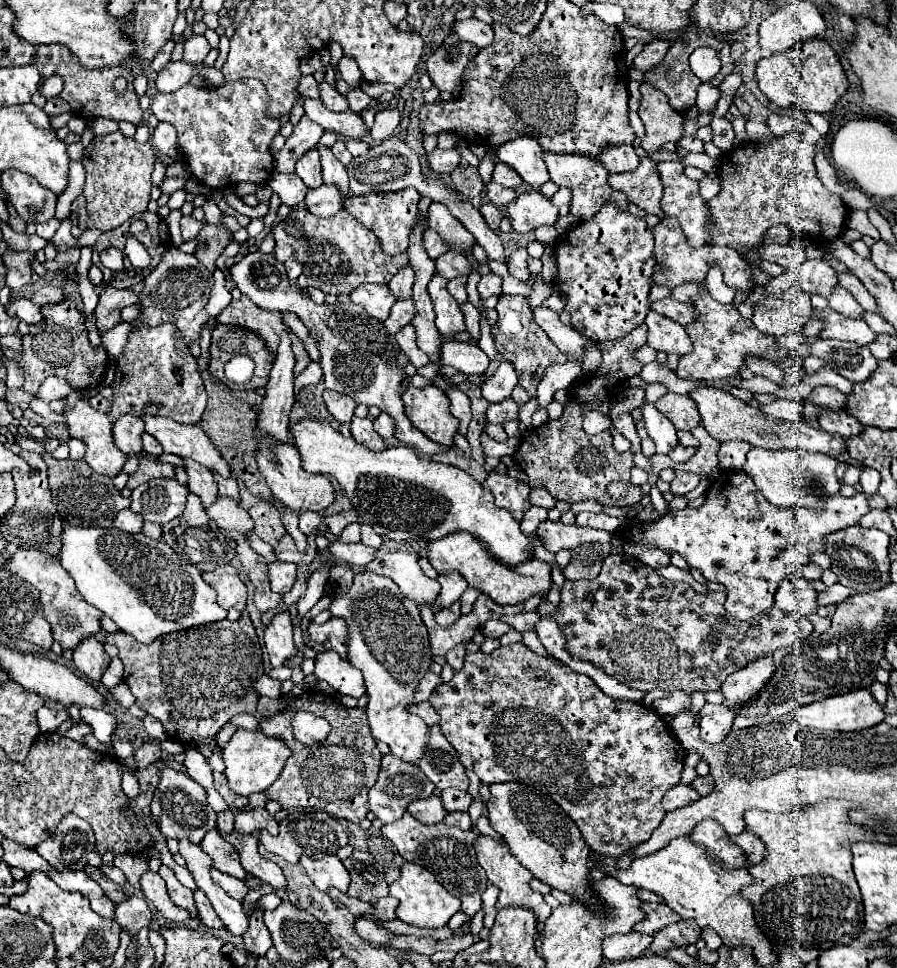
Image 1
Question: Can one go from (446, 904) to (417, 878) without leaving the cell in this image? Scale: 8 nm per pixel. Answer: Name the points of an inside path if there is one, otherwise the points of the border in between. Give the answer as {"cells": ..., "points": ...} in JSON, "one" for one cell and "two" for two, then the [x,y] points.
{"cells":"one","points":[[447,901]]}

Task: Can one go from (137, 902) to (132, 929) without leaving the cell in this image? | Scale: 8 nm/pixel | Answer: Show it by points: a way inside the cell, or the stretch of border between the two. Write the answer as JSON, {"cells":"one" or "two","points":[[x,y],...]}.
{"cells":"one","points":[[132,916]]}

